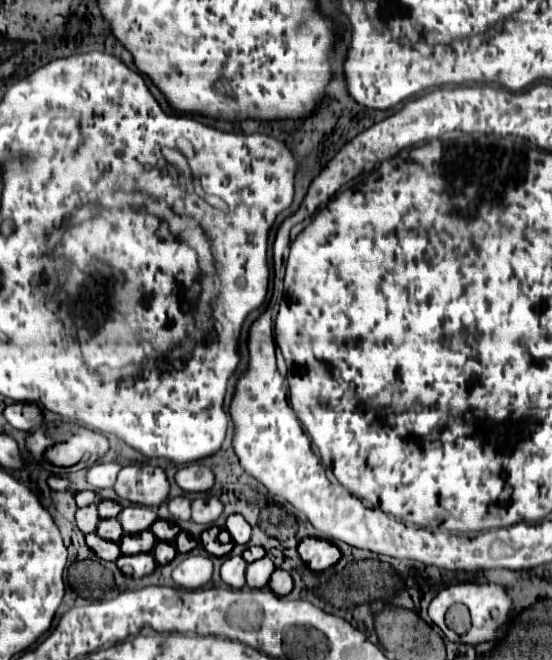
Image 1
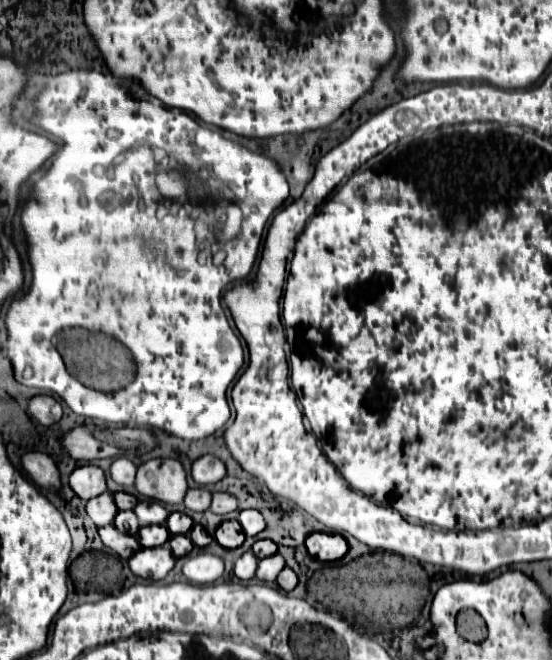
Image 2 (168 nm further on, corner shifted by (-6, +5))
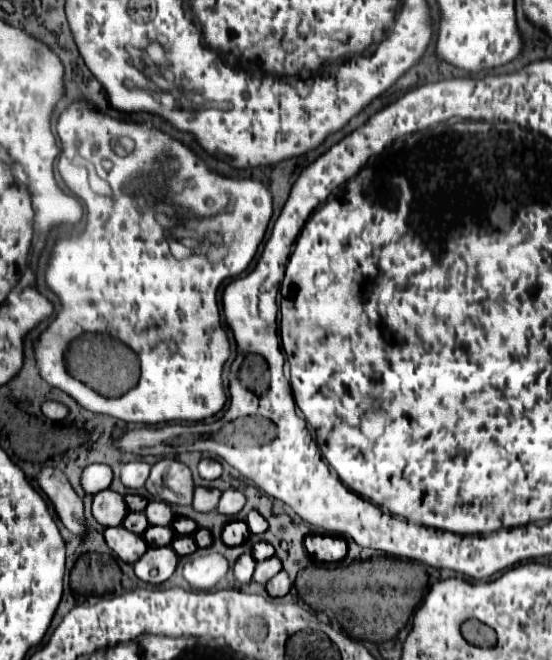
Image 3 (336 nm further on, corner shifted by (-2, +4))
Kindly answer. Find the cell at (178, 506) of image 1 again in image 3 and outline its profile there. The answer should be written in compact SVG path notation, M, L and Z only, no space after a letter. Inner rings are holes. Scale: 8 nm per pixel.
M197 487L193 495L193 509L195 511L213 511L219 503L221 491L219 489L207 489L207 487Z

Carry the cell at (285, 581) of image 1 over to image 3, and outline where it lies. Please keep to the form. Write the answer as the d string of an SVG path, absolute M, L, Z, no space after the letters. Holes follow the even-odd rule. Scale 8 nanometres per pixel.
M279 571L265 587L267 587L271 597L285 597L291 589L291 579L289 579L287 571Z

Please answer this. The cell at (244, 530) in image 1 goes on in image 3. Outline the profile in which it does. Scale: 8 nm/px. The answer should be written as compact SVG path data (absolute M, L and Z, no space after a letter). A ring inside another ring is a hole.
M251 511L249 517L247 517L247 527L253 535L259 535L259 533L267 531L267 521L257 511Z

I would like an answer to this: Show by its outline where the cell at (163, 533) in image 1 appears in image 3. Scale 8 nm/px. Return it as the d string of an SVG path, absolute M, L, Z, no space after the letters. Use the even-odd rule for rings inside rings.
M175 517L173 523L171 523L171 527L175 529L177 535L191 535L197 529L197 523L191 521L191 519L187 519L187 517Z

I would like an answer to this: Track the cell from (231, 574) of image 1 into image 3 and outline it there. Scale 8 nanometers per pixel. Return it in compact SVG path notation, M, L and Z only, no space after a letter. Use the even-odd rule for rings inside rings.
M243 553L237 563L235 563L235 577L241 581L241 583L249 583L251 577L253 577L253 569L255 569L255 559L249 555L249 553Z

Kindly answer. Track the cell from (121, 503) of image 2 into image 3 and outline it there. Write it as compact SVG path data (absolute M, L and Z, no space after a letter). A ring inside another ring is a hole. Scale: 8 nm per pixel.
M125 495L125 505L129 511L143 511L147 507L147 499L141 495Z

